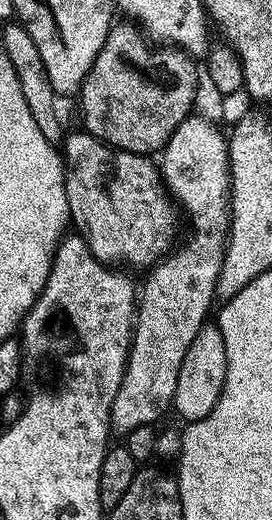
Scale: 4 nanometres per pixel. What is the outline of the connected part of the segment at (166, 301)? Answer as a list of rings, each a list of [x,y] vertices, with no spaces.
[[[193,113],[174,129],[170,141],[158,159],[158,170],[165,188],[181,208],[192,214],[192,236],[185,247],[177,246],[167,257],[160,260],[147,272],[144,292],[138,295],[138,310],[134,315],[134,330],[128,349],[128,362],[124,365],[124,376],[118,393],[114,393],[114,405],[110,416],[110,427],[120,437],[127,437],[134,429],[159,424],[159,419],[170,411],[179,369],[191,341],[198,336],[200,327],[209,318],[208,310],[216,296],[216,278],[223,263],[225,244],[229,240],[229,162],[228,140],[208,119]]]

